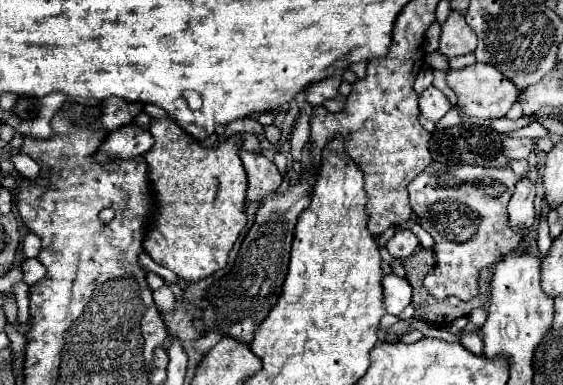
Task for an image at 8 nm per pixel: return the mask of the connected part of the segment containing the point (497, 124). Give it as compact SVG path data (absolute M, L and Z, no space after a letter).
M506 117L489 120L489 128L499 133L509 133L520 128L523 128L531 123L528 117L521 117L517 120L509 120Z

